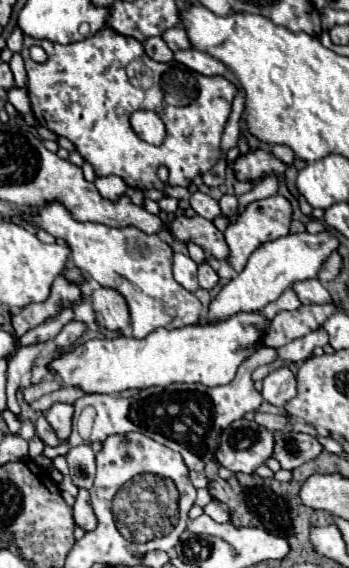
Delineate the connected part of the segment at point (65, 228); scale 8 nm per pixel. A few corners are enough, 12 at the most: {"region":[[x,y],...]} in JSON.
{"region":[[56,202],[28,220],[76,268],[124,296],[132,334],[182,328],[202,304],[172,248],[134,226],[76,222]]}

